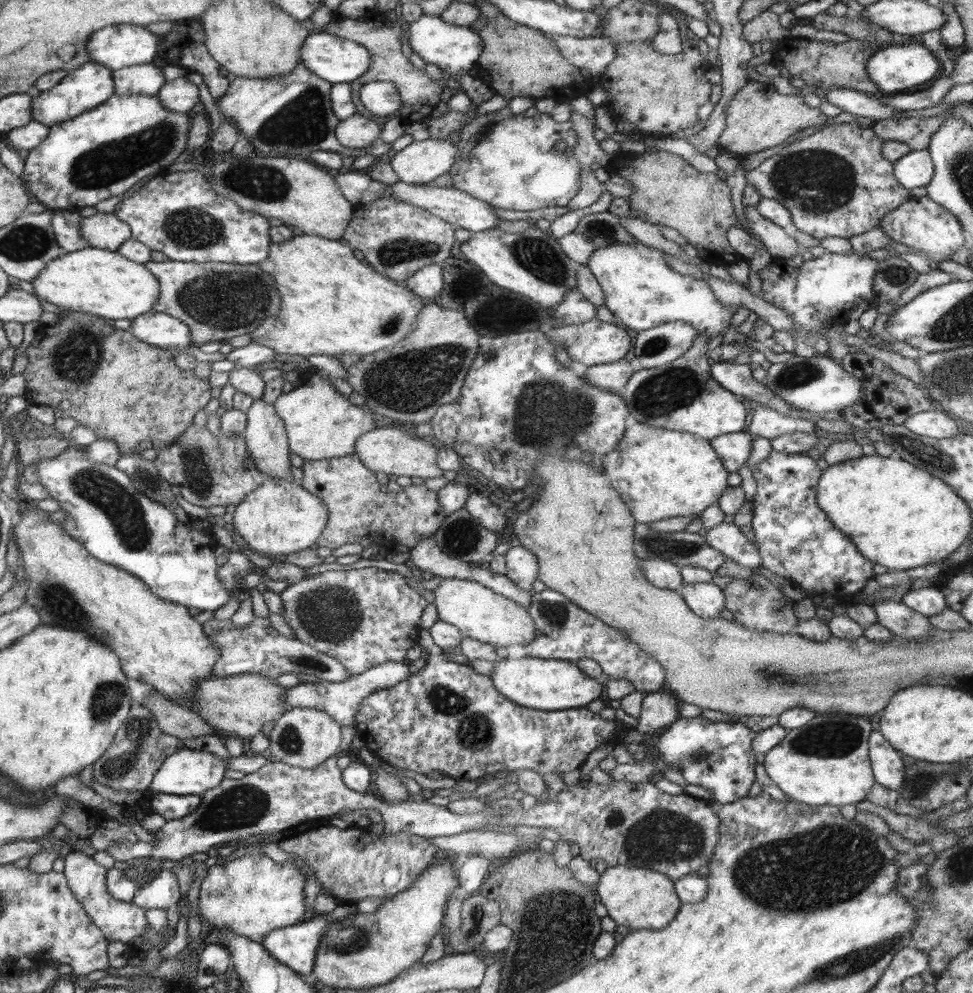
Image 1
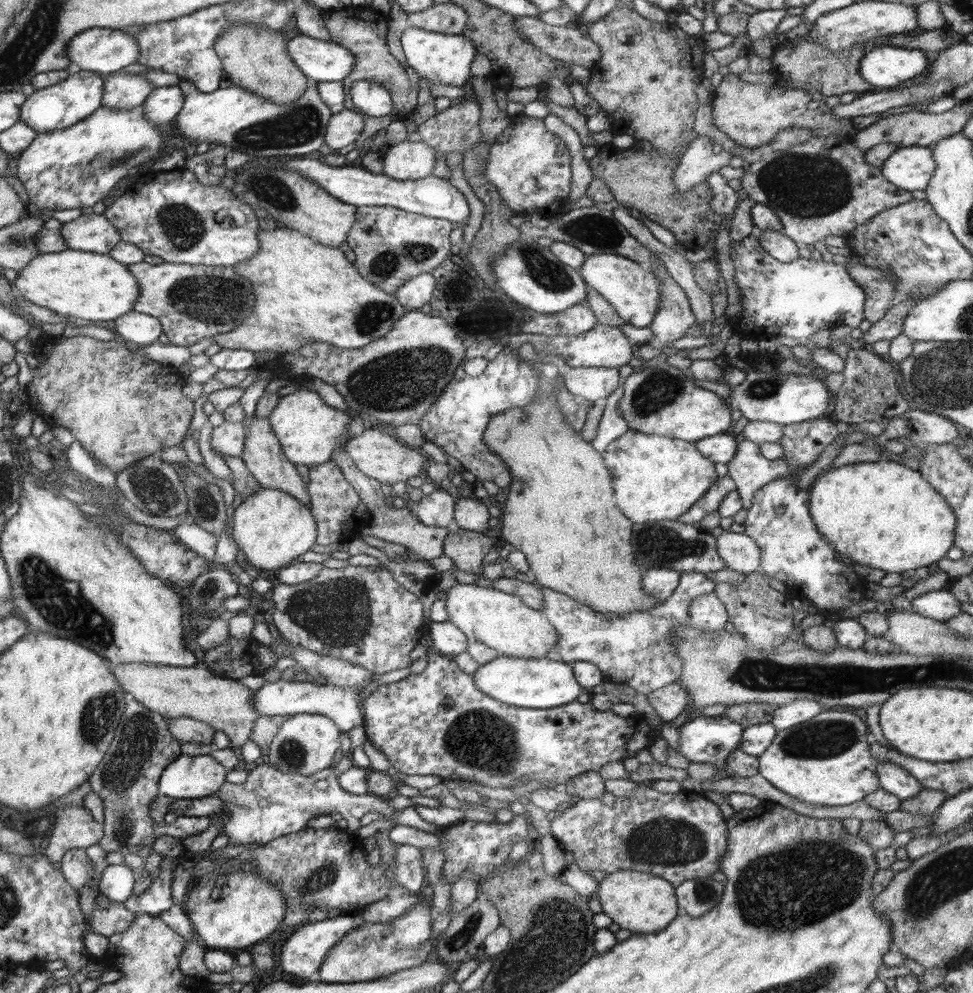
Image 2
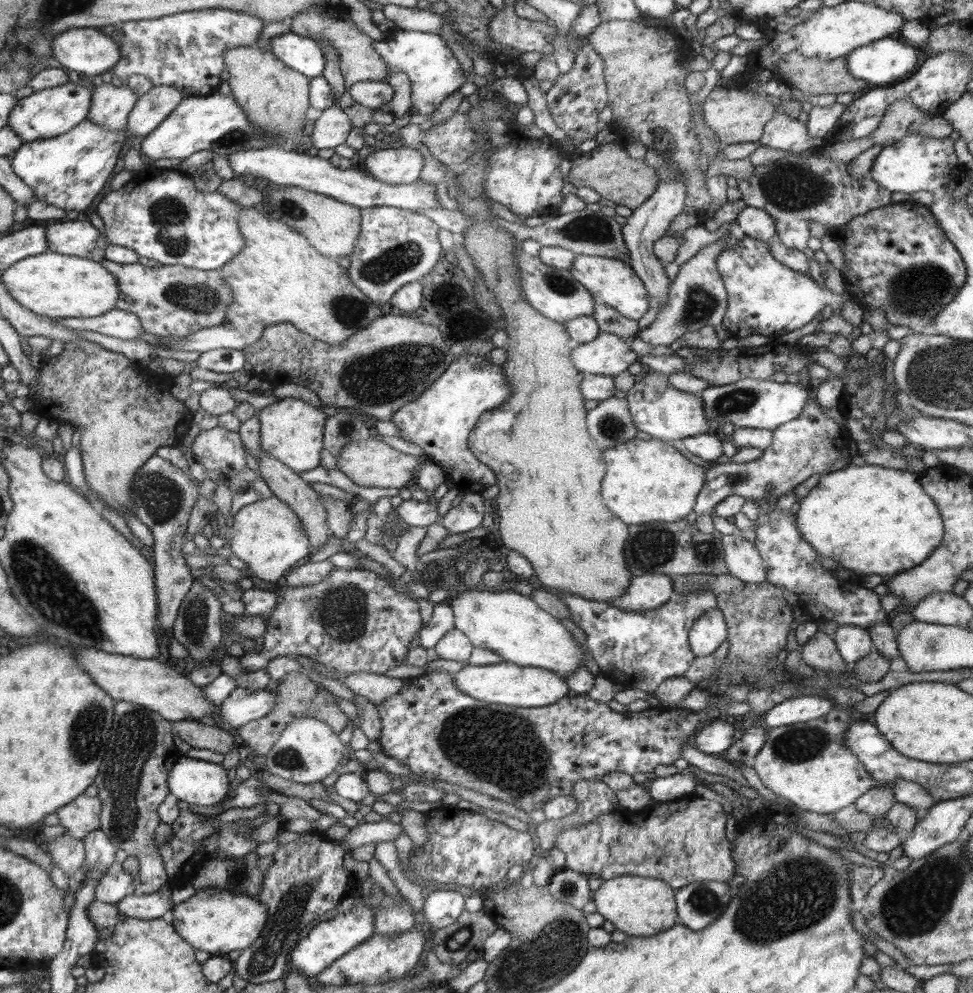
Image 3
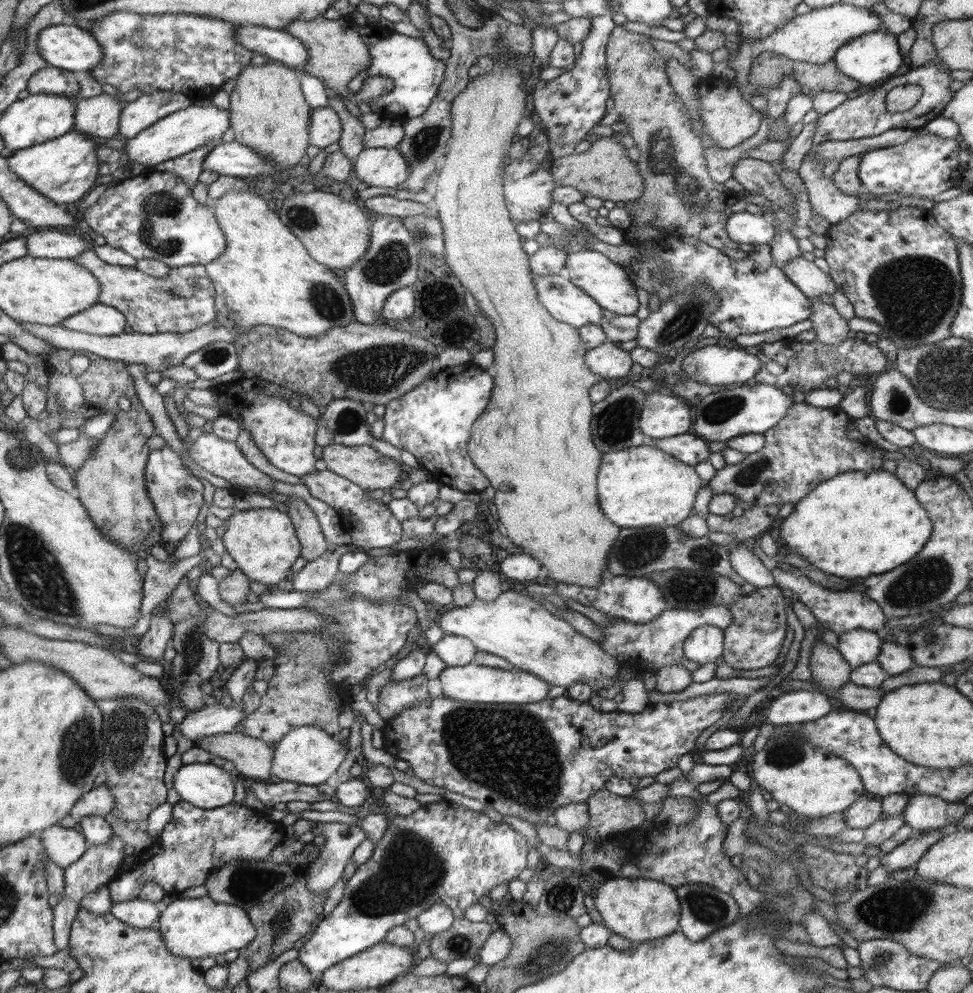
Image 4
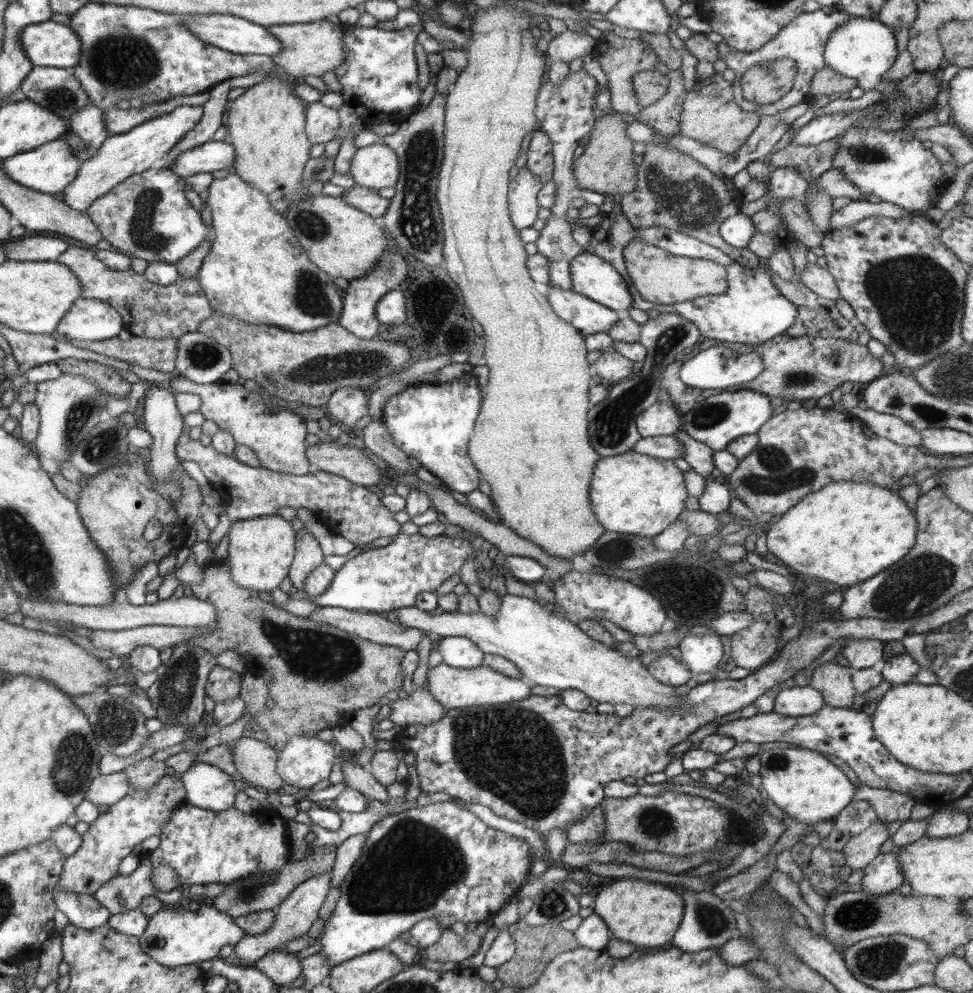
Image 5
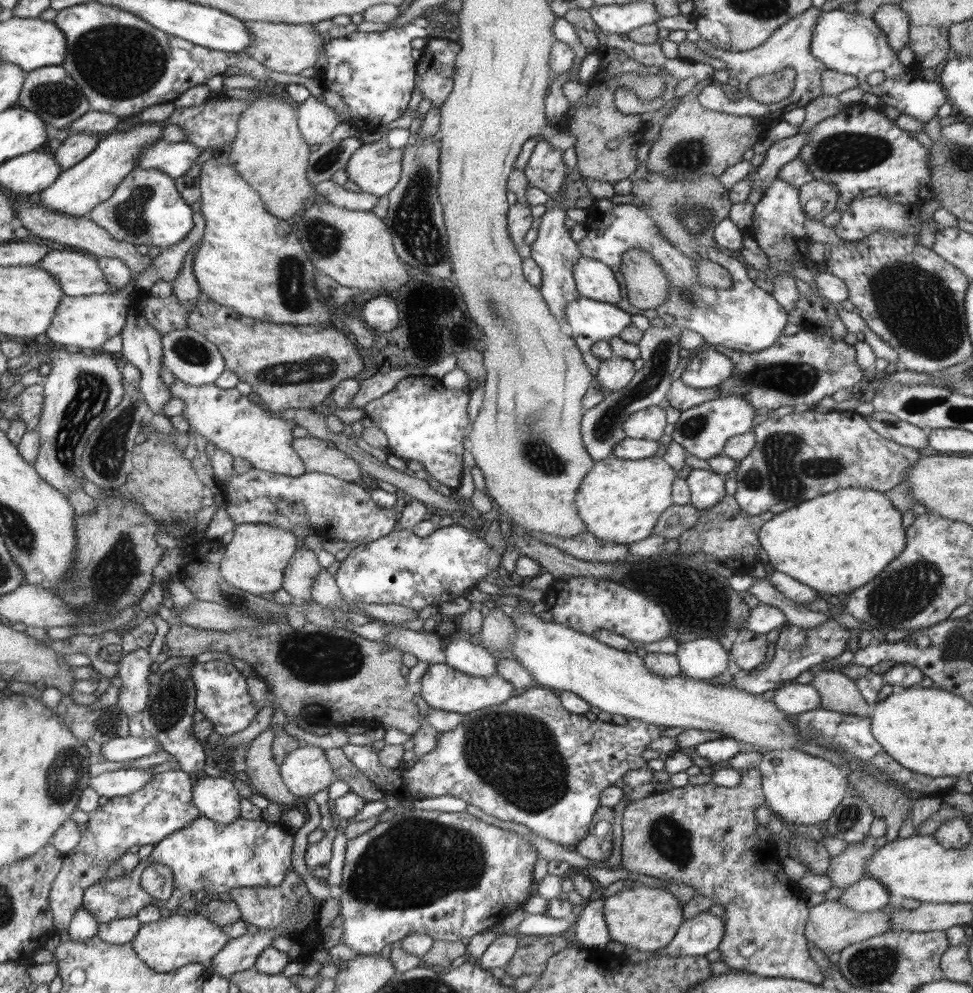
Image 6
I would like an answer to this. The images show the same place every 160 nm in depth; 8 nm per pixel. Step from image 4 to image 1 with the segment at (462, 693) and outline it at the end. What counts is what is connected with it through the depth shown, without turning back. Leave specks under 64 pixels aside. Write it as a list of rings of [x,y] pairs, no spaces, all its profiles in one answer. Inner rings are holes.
[[[507,656],[493,662],[493,667],[489,675],[498,693],[525,708],[546,711],[586,708],[602,695],[603,684],[584,674],[574,662],[528,656],[510,659]]]

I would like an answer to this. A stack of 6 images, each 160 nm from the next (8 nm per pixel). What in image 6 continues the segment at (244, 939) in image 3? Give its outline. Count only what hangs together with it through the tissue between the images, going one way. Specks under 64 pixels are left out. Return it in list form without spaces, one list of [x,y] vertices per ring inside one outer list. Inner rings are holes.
[[[179,911],[165,913],[160,920],[142,925],[138,934],[131,940],[131,945],[142,962],[154,972],[165,974],[189,964],[210,963],[229,940],[221,926],[204,918],[199,911],[193,914]]]

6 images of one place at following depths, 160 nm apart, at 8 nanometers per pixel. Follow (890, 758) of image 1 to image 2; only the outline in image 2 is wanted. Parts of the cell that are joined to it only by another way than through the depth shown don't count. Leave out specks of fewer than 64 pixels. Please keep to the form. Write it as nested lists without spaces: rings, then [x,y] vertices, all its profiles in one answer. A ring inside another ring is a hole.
[[[890,761],[876,762],[876,774],[880,786],[901,801],[914,798],[923,789],[920,782],[914,779],[904,768],[898,767]]]

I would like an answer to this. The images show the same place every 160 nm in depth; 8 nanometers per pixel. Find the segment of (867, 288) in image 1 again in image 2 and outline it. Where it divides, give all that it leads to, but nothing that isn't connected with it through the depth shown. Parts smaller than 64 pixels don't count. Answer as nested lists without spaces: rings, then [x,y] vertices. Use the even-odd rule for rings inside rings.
[[[757,231],[744,238],[740,244],[731,244],[730,258],[734,262],[734,283],[742,291],[740,300],[741,311],[731,324],[735,333],[741,337],[764,339],[766,337],[792,336],[800,341],[800,345],[808,346],[812,353],[811,365],[819,365],[828,372],[842,372],[844,360],[834,353],[829,353],[813,343],[809,338],[814,336],[824,325],[830,329],[838,324],[859,325],[864,320],[864,305],[866,294],[862,287],[848,274],[846,264],[838,264],[836,260],[828,263],[813,259],[800,258],[799,260],[784,263],[776,261],[758,242]]]

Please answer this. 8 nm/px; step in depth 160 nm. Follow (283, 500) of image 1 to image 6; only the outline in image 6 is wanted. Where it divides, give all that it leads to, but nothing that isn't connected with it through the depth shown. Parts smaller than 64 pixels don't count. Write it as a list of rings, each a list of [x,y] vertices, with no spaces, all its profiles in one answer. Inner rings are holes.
[[[237,524],[233,537],[225,547],[220,561],[223,579],[237,589],[260,596],[266,592],[276,592],[282,588],[282,574],[289,566],[298,538],[290,530],[268,526],[267,524]]]

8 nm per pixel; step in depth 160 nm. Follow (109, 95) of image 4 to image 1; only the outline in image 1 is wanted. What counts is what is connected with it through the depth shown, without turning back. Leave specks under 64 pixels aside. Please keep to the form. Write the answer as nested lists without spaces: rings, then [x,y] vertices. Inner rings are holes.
[[[152,62],[113,71],[113,79],[116,83],[115,94],[122,96],[129,94],[154,96],[166,84],[162,68],[156,67]]]

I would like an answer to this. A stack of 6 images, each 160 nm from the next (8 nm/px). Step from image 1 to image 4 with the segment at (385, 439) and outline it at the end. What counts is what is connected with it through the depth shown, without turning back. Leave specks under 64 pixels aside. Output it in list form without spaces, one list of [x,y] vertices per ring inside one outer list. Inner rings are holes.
[[[332,443],[323,448],[322,460],[326,470],[358,483],[366,491],[392,488],[402,474],[400,461],[382,455],[370,445]]]

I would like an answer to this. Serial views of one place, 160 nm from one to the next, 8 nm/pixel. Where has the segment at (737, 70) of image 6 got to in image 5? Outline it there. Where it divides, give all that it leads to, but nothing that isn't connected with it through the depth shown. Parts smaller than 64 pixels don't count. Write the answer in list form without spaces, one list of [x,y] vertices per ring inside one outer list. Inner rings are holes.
[[[839,3],[830,7],[822,6],[821,9],[813,12],[803,12],[803,14],[794,18],[790,24],[782,27],[782,30],[780,30],[773,39],[770,39],[770,42],[766,42],[764,46],[761,46],[756,50],[750,52],[738,52],[735,48],[728,46],[724,41],[718,43],[717,49],[719,52],[719,58],[724,60],[727,64],[727,68],[733,70],[738,76],[738,80],[732,82],[737,105],[746,112],[756,112],[759,115],[776,114],[785,108],[796,106],[796,104],[807,102],[811,99],[809,92],[811,87],[810,82],[819,70],[822,70],[827,66],[823,55],[826,39],[836,27],[848,24],[850,18],[854,18],[854,16],[848,15],[848,12],[846,12]],[[777,58],[788,58],[795,62],[796,74],[794,75],[792,87],[788,90],[786,95],[774,103],[756,104],[748,102],[743,97],[743,88],[741,87],[739,78],[749,68],[761,64],[761,62],[768,62],[769,60],[776,60]]]

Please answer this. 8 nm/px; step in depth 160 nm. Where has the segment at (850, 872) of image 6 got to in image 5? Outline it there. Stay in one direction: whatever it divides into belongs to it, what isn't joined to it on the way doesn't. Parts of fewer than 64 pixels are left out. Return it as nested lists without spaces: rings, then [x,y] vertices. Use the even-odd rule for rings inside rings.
[[[878,820],[861,834],[851,837],[841,853],[845,858],[845,865],[852,870],[863,870],[881,852],[880,848],[890,838],[887,827]]]

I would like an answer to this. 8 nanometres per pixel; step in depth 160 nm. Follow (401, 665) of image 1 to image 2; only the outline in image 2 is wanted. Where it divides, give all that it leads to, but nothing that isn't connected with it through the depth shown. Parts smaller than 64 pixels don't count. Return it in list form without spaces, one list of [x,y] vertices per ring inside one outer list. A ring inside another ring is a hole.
[[[309,679],[306,682],[293,680],[278,680],[264,683],[261,688],[254,691],[254,709],[260,716],[286,716],[298,714],[318,714],[331,718],[343,732],[348,732],[356,726],[363,725],[363,714],[360,706],[360,691],[364,688],[340,688],[334,684],[316,685]]]

